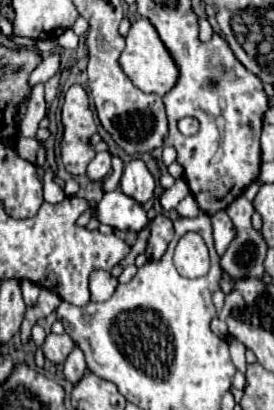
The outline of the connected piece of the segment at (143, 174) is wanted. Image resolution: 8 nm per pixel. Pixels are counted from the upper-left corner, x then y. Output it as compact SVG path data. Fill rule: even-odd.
M134 157L130 163L126 163L120 189L138 203L146 203L154 195L156 179L140 157Z

